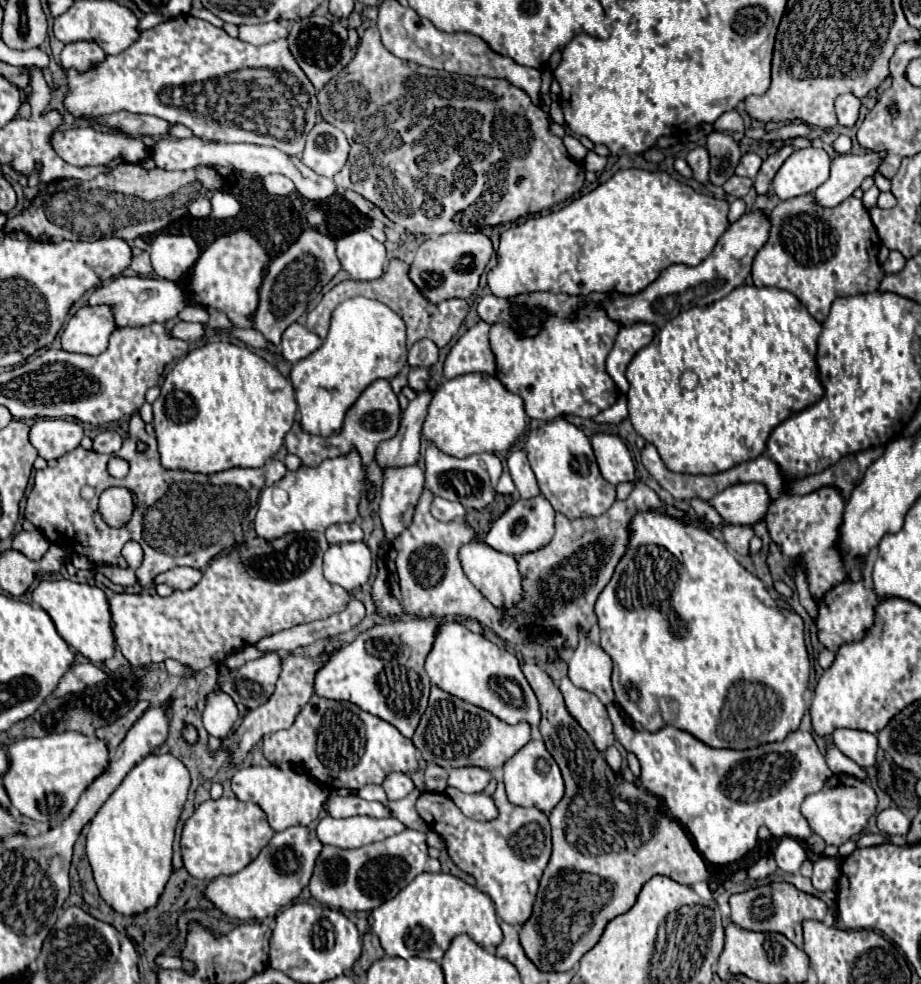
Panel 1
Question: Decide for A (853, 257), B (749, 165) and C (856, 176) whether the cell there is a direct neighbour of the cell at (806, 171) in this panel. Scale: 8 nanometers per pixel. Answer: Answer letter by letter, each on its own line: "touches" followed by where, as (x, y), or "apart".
A: touches (797, 196)
B: apart
C: touches (827, 177)

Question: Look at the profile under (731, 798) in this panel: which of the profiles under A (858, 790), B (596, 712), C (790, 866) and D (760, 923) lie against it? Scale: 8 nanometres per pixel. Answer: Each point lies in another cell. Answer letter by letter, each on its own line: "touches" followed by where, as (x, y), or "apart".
A: touches (803, 801)
B: touches (612, 724)
C: touches (793, 838)
D: apart

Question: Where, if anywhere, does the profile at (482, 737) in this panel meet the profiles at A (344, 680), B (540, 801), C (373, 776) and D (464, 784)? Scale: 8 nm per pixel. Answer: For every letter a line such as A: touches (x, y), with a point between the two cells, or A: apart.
A: touches (424, 712)
B: touches (514, 754)
C: touches (416, 749)
D: touches (473, 766)

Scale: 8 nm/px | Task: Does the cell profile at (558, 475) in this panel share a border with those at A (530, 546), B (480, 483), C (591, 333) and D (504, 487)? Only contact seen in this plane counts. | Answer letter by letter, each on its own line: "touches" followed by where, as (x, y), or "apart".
A: touches (549, 502)
B: apart
C: touches (554, 418)
D: apart

